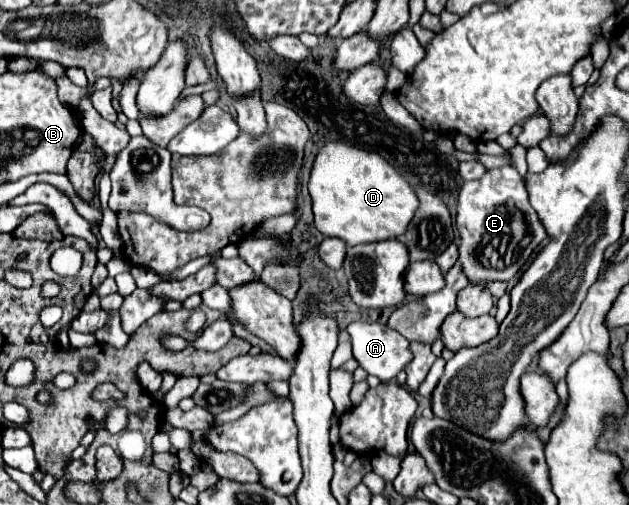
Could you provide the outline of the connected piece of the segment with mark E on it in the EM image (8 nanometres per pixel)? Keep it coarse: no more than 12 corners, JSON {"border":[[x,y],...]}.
{"border":[[512,165],[466,181],[460,263],[510,281],[546,239]]}

